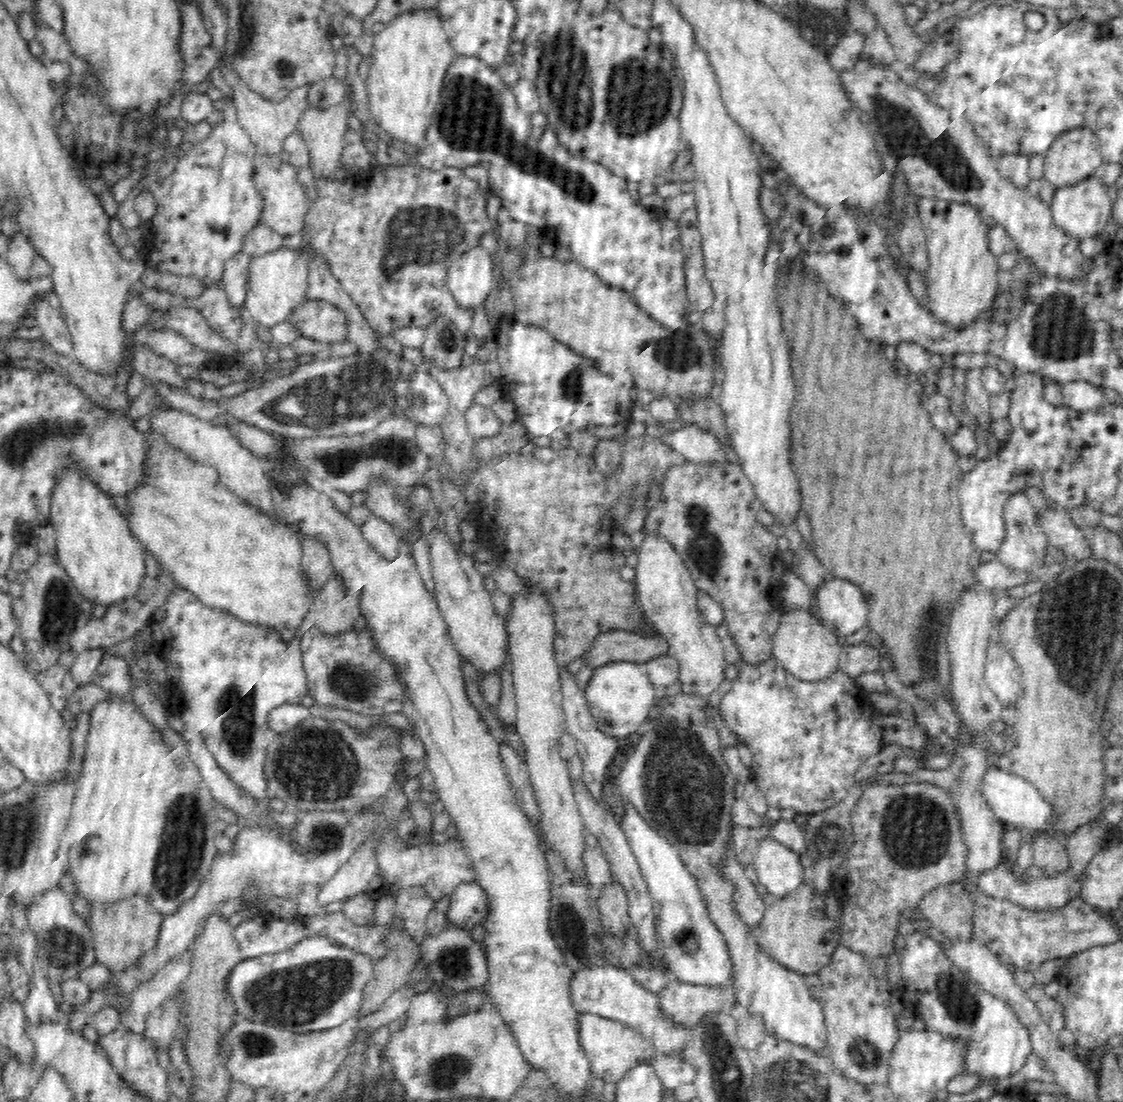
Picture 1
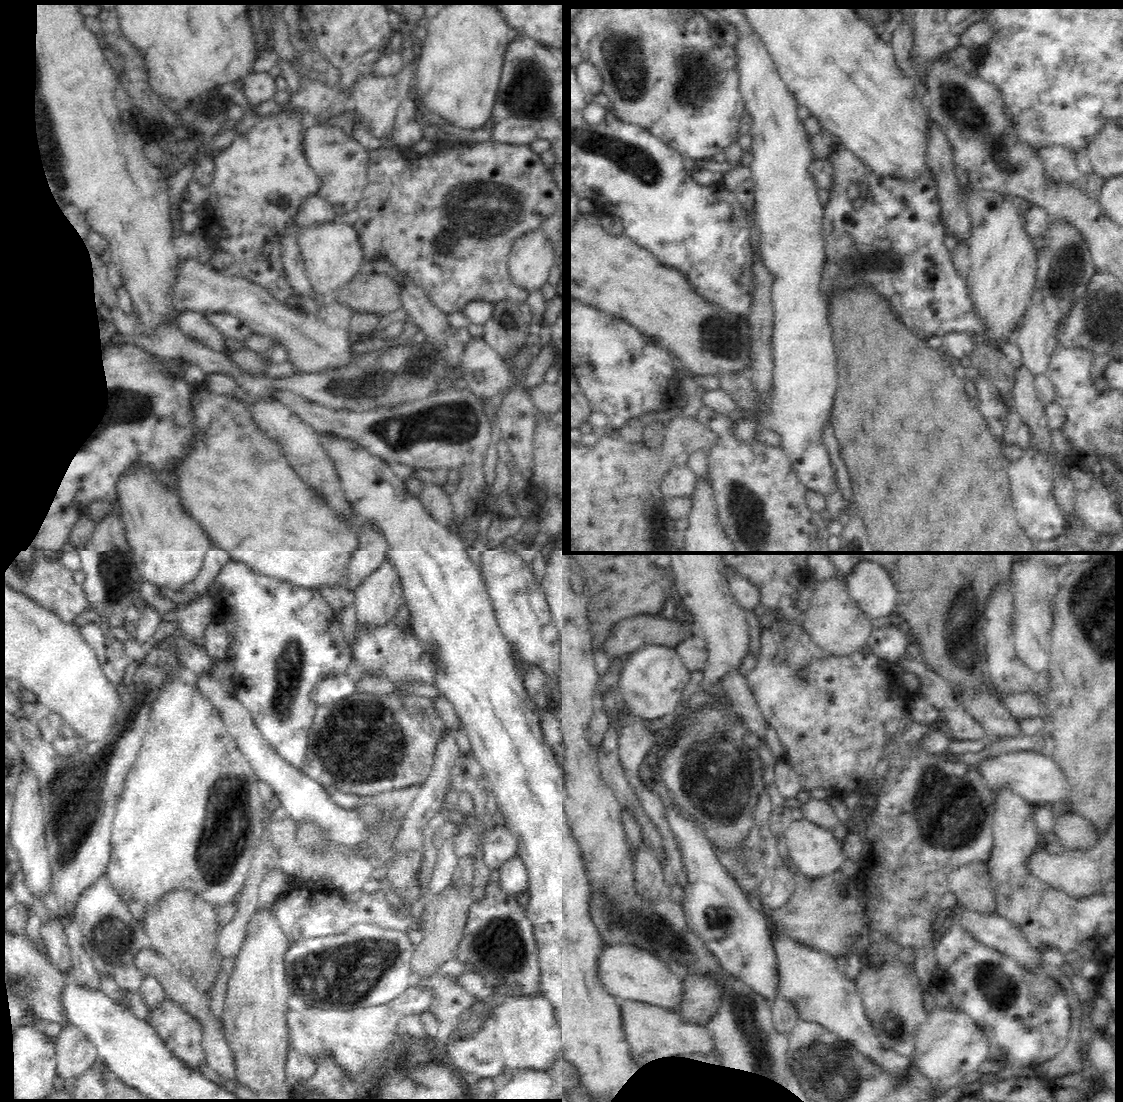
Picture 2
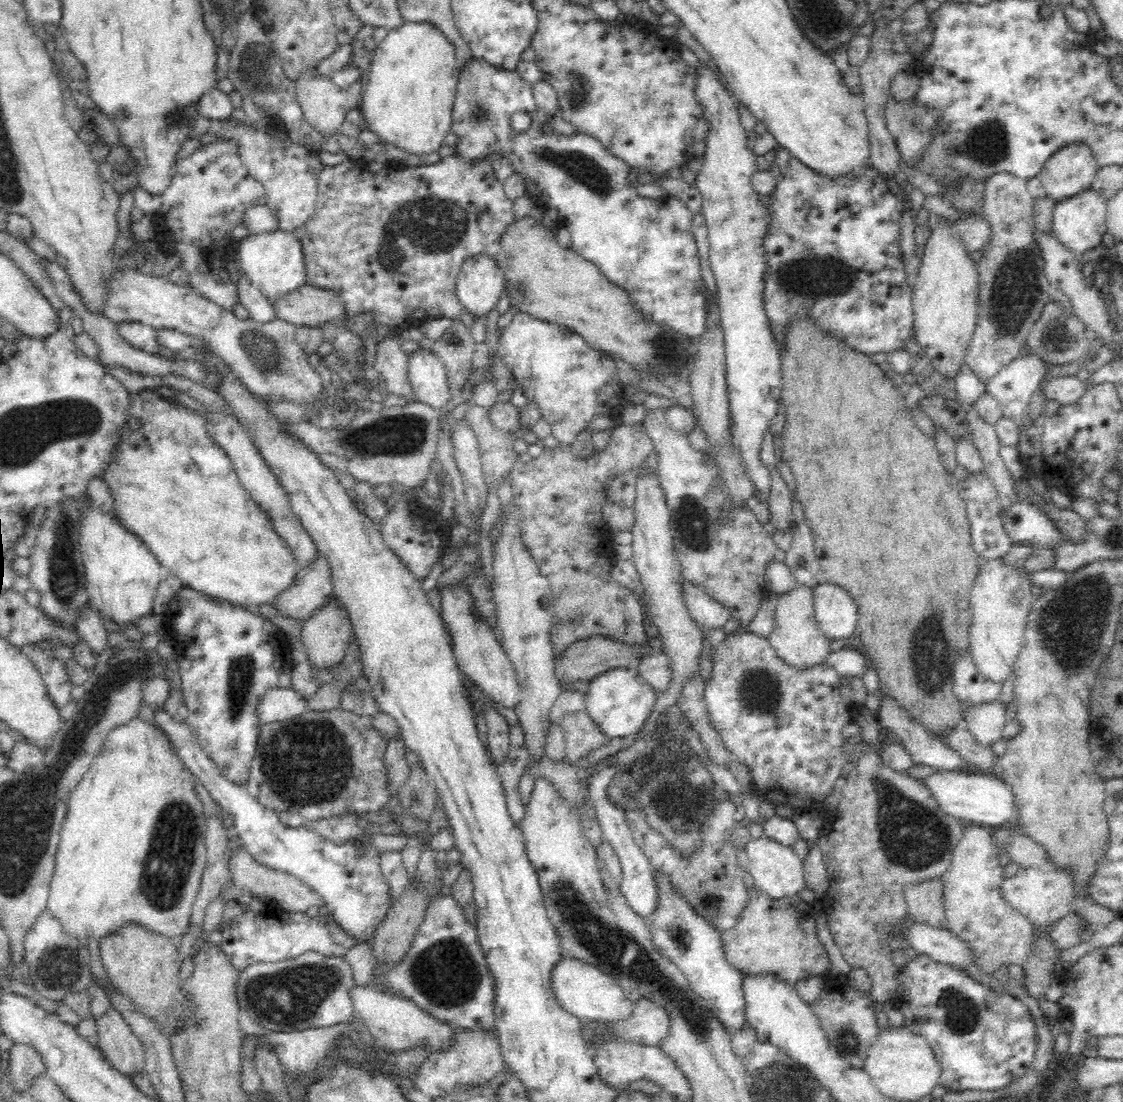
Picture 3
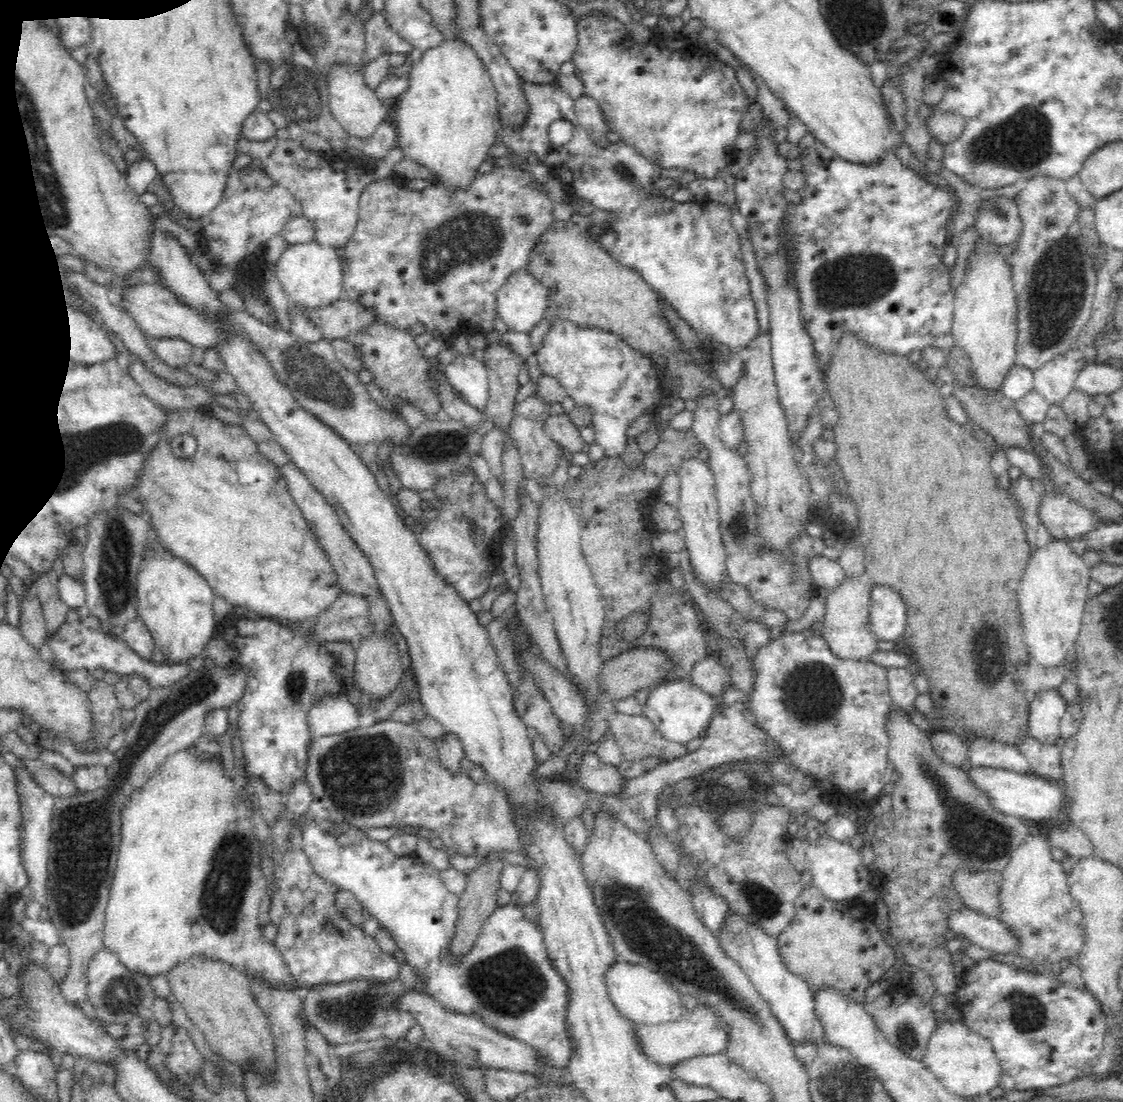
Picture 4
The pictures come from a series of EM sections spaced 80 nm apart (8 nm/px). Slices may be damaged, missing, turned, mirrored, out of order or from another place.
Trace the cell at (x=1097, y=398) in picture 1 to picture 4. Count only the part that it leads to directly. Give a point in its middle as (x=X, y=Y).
(x=1094, y=378)

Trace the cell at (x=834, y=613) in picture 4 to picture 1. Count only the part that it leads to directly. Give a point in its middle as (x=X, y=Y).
(x=810, y=651)

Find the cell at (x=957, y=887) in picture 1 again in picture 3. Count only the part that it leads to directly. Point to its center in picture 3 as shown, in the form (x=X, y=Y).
(x=925, y=899)

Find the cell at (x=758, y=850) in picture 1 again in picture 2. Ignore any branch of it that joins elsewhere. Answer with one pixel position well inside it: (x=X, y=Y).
(x=813, y=848)

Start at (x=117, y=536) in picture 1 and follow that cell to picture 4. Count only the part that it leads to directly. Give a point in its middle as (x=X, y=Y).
(x=177, y=605)

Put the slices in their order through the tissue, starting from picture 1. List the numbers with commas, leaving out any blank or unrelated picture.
1, 2, 3, 4

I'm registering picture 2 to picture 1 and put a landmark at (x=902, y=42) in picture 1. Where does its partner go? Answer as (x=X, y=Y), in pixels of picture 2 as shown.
(x=959, y=19)

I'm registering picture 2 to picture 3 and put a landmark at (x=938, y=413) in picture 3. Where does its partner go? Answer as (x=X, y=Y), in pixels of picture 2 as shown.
(x=991, y=395)

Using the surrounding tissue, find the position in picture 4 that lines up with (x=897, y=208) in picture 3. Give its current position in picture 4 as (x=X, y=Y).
(x=936, y=208)

